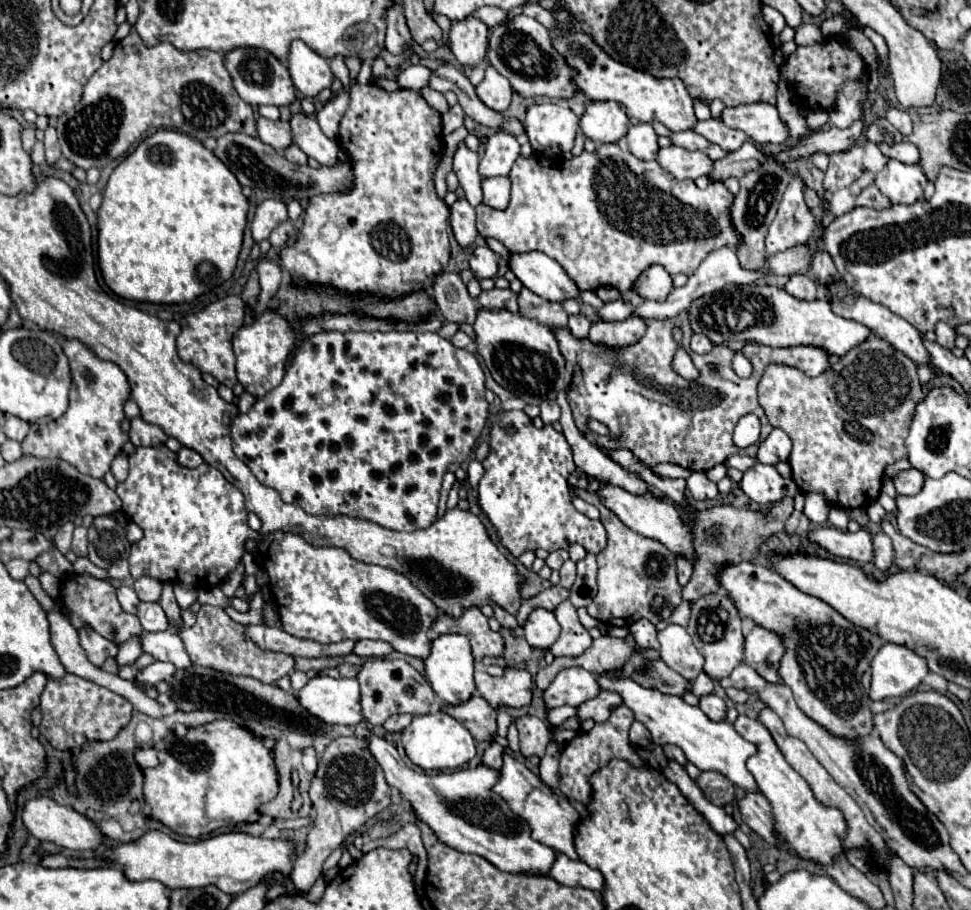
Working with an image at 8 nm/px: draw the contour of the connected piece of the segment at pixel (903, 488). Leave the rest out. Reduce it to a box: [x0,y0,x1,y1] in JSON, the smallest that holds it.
[893,468,925,496]

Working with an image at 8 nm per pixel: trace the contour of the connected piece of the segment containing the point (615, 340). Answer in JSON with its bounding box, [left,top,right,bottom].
[589,318,647,350]

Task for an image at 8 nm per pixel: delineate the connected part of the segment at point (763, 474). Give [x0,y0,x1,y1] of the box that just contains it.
[739,462,799,504]

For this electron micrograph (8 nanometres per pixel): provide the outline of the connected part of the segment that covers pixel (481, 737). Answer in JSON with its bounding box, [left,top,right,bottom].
[445,694,497,742]

